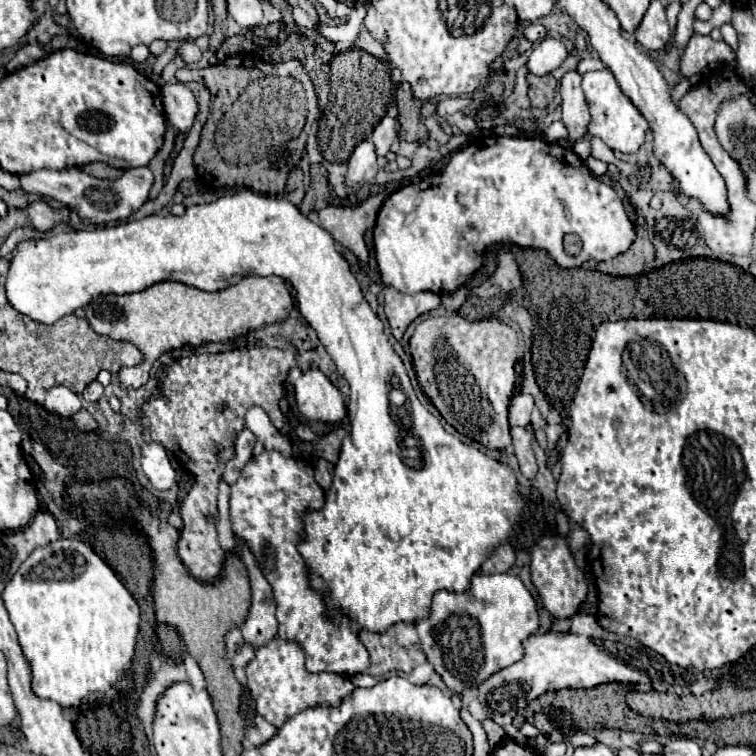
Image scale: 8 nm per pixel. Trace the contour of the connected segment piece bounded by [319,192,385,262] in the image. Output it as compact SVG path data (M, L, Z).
M379 192L375 196L369 196L357 206L327 206L319 210L319 224L333 234L333 238L349 249L359 260L367 262L369 250L363 236L369 228L373 228L377 210L381 202L385 200L385 194Z

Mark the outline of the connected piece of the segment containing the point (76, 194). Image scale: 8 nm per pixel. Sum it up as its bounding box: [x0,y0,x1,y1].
[21,166,153,224]

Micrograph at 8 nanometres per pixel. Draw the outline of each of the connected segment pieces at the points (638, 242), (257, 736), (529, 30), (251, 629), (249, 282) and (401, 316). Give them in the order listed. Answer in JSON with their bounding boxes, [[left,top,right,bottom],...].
[[597,216,655,276],[247,716,277,746],[525,22,547,42],[235,536,277,648],[85,276,293,390],[383,286,441,340]]

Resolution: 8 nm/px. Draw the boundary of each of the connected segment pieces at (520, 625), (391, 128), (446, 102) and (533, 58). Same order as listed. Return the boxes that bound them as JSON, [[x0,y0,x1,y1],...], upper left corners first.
[[415,576,539,696],[371,116,397,156],[437,98,471,116],[527,38,567,76]]

